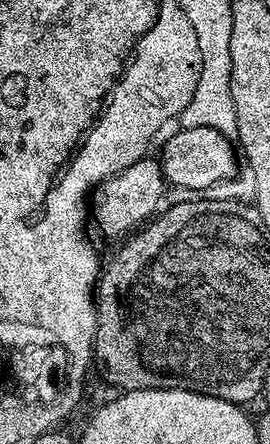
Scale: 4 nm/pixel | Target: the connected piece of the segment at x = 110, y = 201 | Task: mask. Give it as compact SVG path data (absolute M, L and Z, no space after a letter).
M152 156L140 158L134 164L130 164L130 168L110 176L93 189L90 195L91 221L93 218L97 228L108 238L116 238L124 233L127 235L141 224L147 223L161 209L165 201L165 191L163 165L157 159L155 162Z

